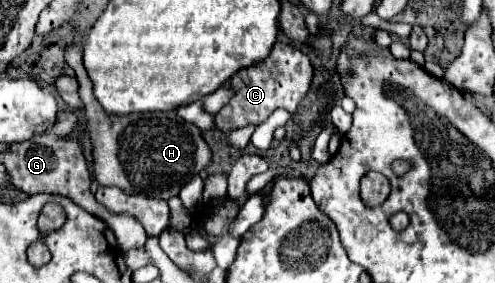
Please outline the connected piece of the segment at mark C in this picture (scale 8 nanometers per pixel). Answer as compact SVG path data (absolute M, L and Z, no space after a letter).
M276 42L272 48L270 58L240 70L228 80L228 88L232 88L234 96L232 100L214 116L214 130L230 132L236 128L244 128L248 124L262 124L276 108L286 108L288 112L296 112L300 100L308 94L312 84L314 68L310 64L310 58L302 54L298 48L286 42Z

